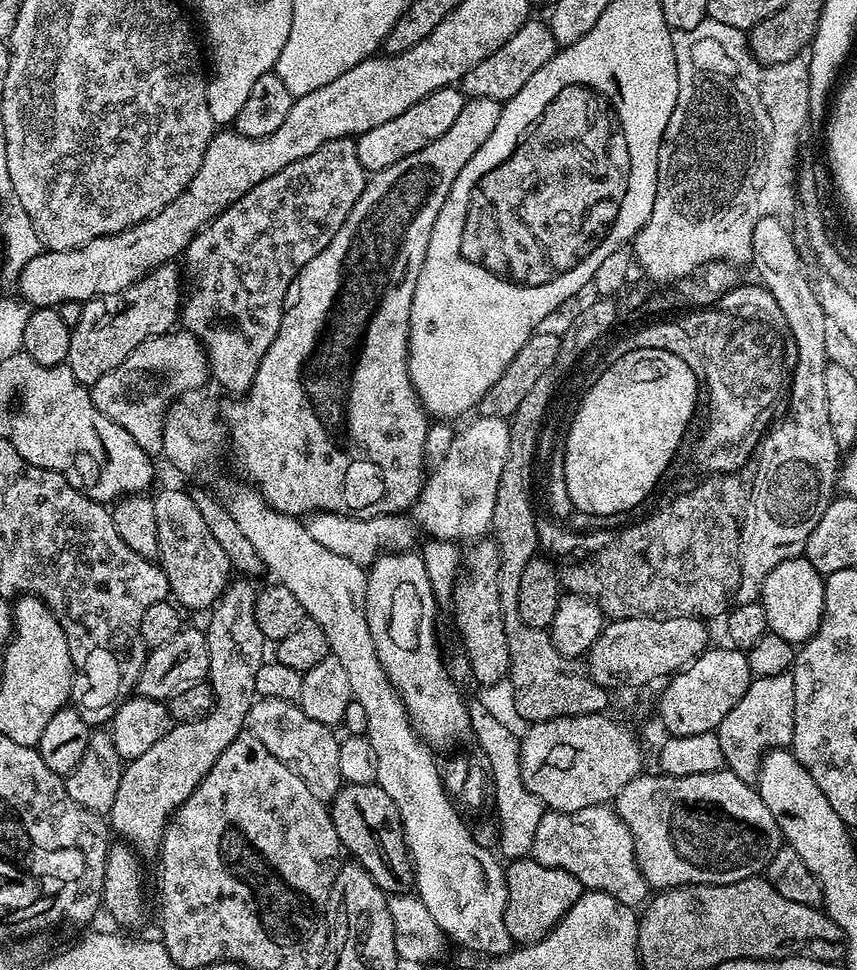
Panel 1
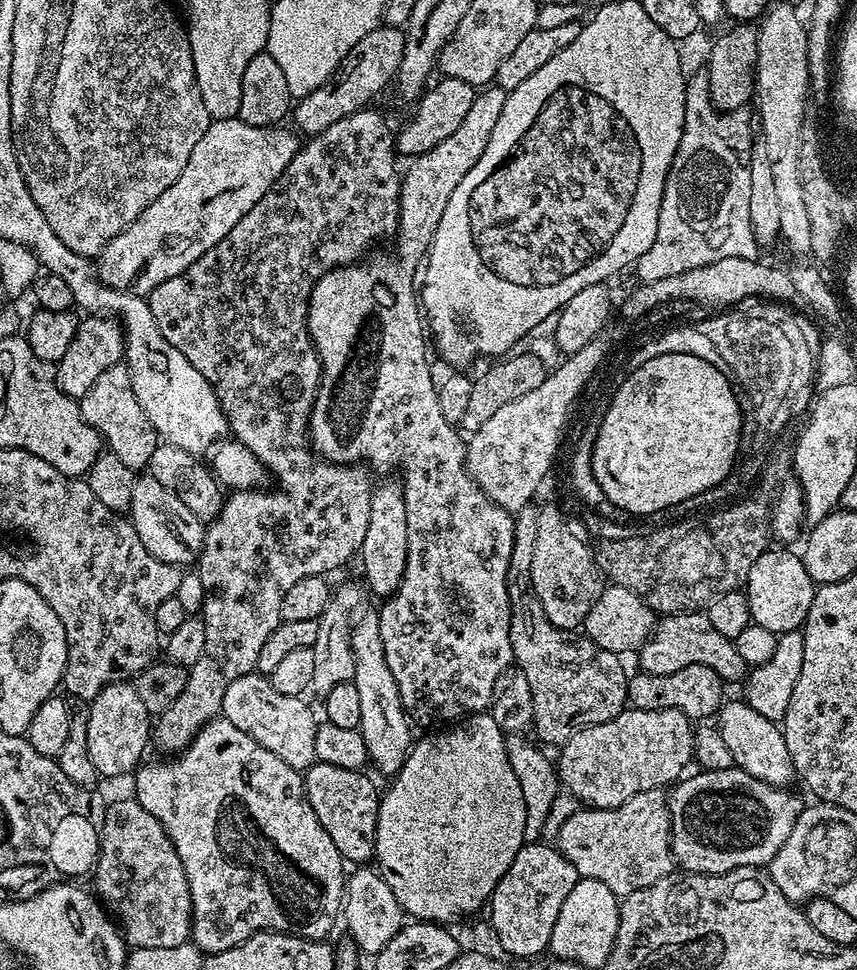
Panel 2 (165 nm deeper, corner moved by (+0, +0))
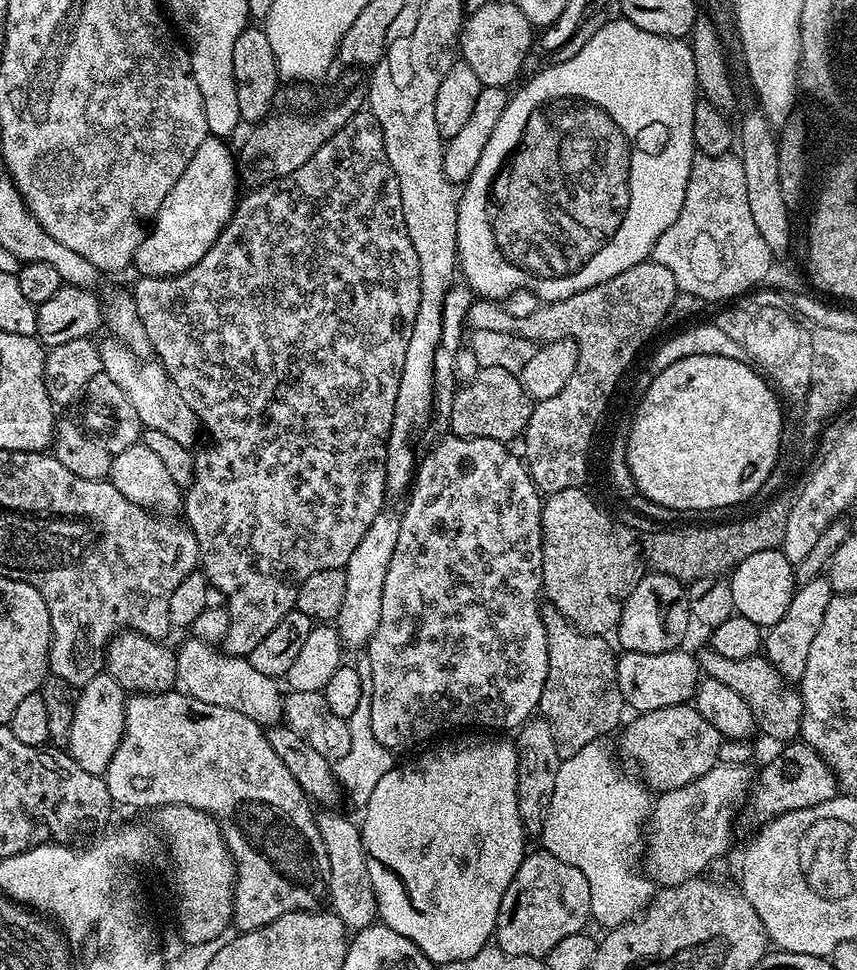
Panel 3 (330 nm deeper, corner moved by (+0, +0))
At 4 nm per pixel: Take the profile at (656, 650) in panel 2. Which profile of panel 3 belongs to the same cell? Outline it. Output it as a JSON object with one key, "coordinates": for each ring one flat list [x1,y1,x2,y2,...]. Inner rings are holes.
{"coordinates":[[705,650,699,653,698,663,705,677,723,682,730,686,746,706,750,706,750,714,754,718,759,735,769,736,779,742,792,742,800,735,802,722,802,698,799,691,768,661,768,657,757,654,750,658,722,658,722,654]]}

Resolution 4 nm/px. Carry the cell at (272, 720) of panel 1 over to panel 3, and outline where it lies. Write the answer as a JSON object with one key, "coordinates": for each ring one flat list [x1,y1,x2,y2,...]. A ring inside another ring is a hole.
{"coordinates":[[185,639,181,648,175,649,176,653,176,688,187,696,198,698,198,702,210,702,214,706,226,706,230,710,238,710,238,714,246,714,254,722,262,726,273,726,281,723,284,715,284,696,273,677,266,674,258,674,250,666,247,658,242,656,230,656,225,654,219,647,207,644,201,640]]}

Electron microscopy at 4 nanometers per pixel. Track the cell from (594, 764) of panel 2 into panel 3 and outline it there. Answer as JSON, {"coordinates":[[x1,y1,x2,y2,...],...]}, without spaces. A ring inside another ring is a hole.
{"coordinates":[[691,703,641,712,631,718,633,720,629,719,619,733,620,752,640,767,639,775,653,793,678,790,678,786,686,786,702,778,706,770,718,763,721,734,714,730,709,720,698,714]]}

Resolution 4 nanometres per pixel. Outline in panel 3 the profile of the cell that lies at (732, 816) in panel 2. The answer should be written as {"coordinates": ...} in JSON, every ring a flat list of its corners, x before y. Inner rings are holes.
{"coordinates":[[788,742,781,748,784,749,761,772,758,772,746,801,746,812,749,812,760,826,790,810,818,806,838,795,835,774,809,744]]}

